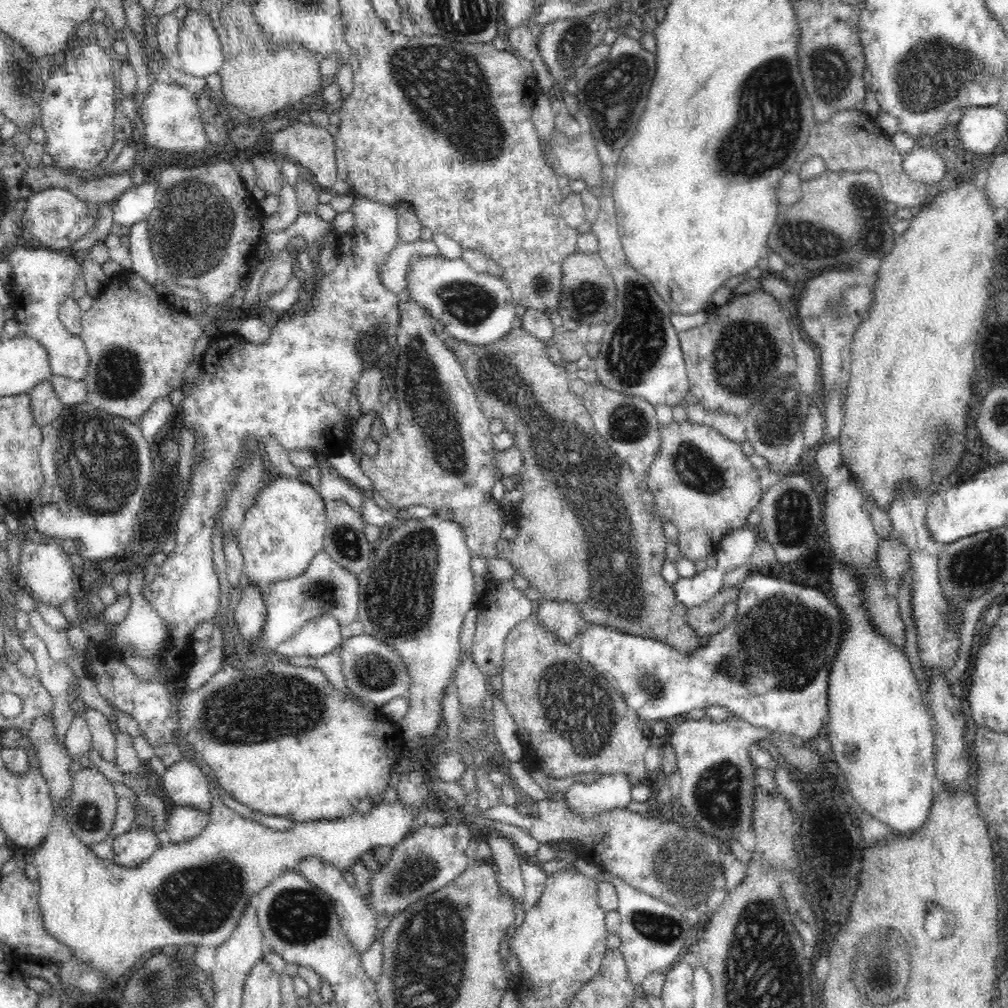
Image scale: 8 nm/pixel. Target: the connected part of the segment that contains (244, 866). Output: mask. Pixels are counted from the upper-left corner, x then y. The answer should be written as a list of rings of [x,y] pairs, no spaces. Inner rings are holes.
[[[45,713],[38,716],[27,736],[36,748],[36,757],[40,772],[48,783],[54,815],[48,834],[38,844],[36,853],[30,858],[34,862],[39,876],[38,905],[44,919],[48,935],[58,943],[68,947],[72,957],[100,971],[106,977],[106,988],[120,988],[124,980],[132,974],[134,962],[150,952],[161,950],[165,946],[195,945],[198,947],[220,947],[227,942],[236,930],[238,922],[248,908],[252,896],[268,886],[284,871],[295,870],[299,862],[307,856],[320,857],[341,871],[352,867],[360,856],[376,846],[396,846],[408,834],[412,819],[418,815],[411,806],[381,802],[372,807],[370,812],[354,812],[346,818],[336,820],[312,820],[312,822],[293,822],[288,830],[277,831],[244,818],[241,814],[228,808],[219,798],[214,782],[208,779],[212,796],[210,820],[198,836],[181,843],[166,842],[156,852],[136,868],[126,868],[114,864],[110,859],[98,857],[89,845],[84,844],[69,827],[67,816],[63,816],[63,804],[71,797],[71,759],[68,750],[56,744],[54,740],[54,714]]]

